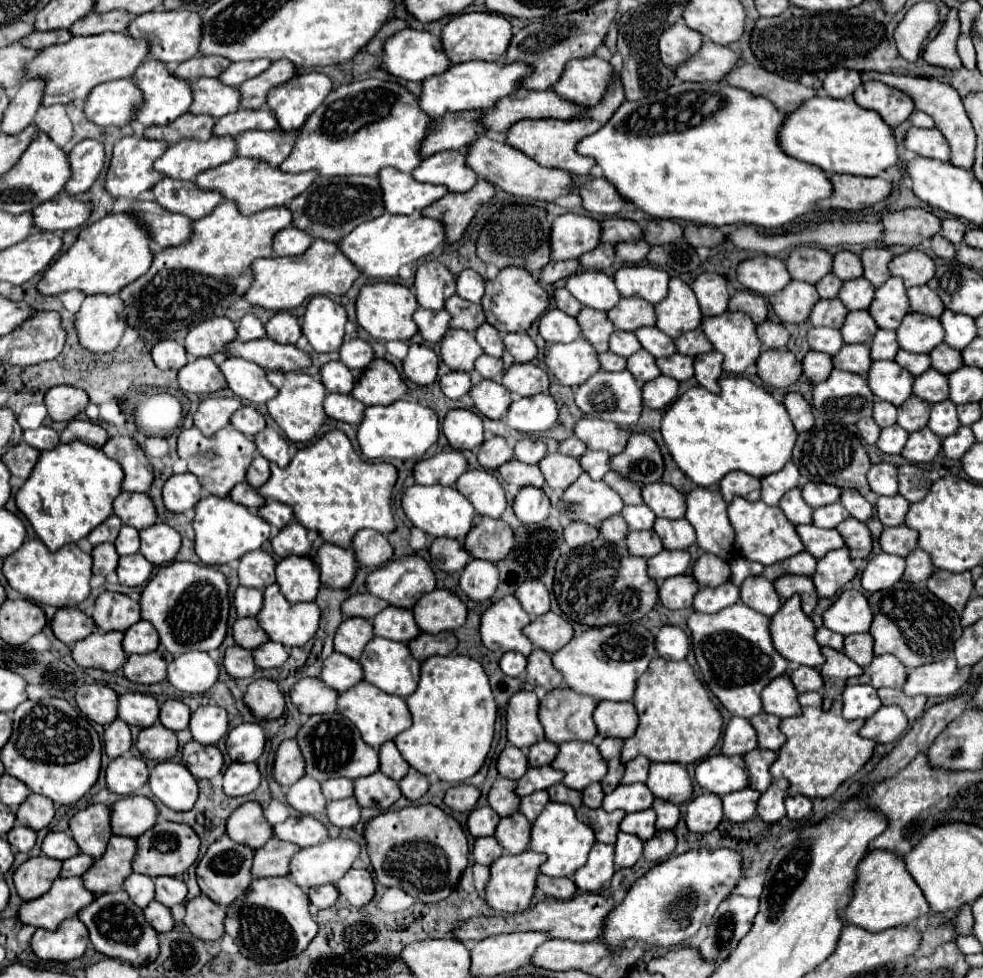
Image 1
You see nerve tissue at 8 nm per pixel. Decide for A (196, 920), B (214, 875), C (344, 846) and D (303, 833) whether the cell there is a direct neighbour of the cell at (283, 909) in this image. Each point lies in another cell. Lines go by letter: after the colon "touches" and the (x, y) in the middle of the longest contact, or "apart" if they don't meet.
A: touches (223, 920)
B: touches (239, 896)
C: touches (296, 884)
D: apart

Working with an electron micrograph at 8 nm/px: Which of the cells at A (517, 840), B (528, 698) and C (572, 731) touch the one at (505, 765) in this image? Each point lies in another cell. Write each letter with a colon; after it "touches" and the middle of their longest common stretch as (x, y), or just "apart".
A: apart
B: touches (517, 747)
C: apart

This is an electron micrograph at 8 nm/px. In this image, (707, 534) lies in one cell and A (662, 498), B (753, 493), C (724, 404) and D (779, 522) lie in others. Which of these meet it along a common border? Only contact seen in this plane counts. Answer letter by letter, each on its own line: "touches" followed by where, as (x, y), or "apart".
A: touches (685, 506)
B: touches (722, 495)
C: touches (705, 487)
D: touches (732, 527)

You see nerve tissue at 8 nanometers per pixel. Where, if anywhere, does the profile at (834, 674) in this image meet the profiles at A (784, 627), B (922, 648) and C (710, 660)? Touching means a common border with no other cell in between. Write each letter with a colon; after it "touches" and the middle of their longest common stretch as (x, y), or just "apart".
A: touches (823, 657)
B: apart
C: apart

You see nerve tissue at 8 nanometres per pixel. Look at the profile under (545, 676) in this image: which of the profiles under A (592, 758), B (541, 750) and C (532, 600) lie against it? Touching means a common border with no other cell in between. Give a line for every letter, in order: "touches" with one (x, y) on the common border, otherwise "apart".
A: apart
B: apart
C: apart

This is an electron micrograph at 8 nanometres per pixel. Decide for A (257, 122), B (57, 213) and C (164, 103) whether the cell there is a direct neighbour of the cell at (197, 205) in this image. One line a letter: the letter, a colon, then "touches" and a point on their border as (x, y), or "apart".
A: apart
B: apart
C: apart

